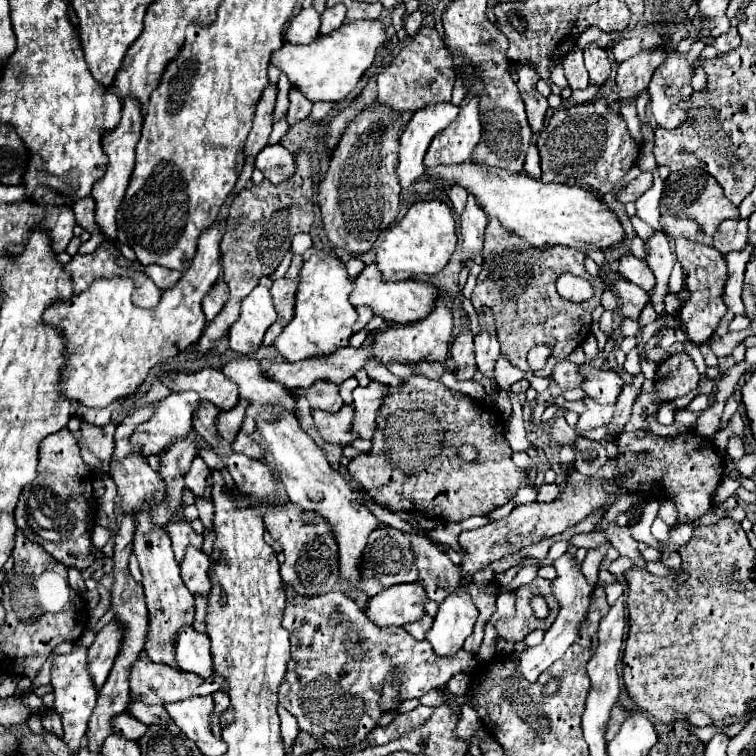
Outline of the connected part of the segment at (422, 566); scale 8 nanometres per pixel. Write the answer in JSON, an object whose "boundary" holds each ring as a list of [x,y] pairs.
{"boundary":[[[407,535],[411,537],[411,549],[415,549],[415,567],[419,569],[417,583],[425,587],[429,599],[441,603],[463,583],[459,569],[453,565],[449,555],[433,545],[425,535]]]}

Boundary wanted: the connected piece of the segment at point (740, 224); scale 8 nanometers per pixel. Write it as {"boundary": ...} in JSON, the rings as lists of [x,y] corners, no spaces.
{"boundary":[[[727,219],[723,221],[715,235],[713,235],[715,243],[713,247],[717,247],[719,253],[729,253],[729,251],[739,251],[745,247],[747,243],[747,219]]]}

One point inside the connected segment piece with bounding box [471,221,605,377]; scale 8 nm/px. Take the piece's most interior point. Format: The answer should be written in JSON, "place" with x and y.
{"place":[528,311]}

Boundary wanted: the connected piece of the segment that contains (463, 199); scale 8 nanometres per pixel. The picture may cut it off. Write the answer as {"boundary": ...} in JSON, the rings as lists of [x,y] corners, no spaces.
{"boundary":[[[451,187],[449,189],[449,199],[451,199],[457,215],[461,215],[463,209],[465,209],[465,203],[467,203],[467,191],[463,191],[463,187]]]}

